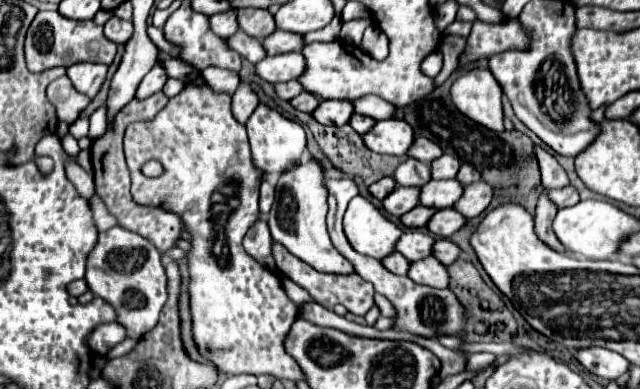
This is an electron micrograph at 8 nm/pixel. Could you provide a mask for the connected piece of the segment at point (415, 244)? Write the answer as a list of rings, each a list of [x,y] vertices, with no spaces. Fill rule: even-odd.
[[[406,230],[396,242],[396,252],[400,252],[406,260],[414,262],[432,254],[434,238],[422,230]]]

